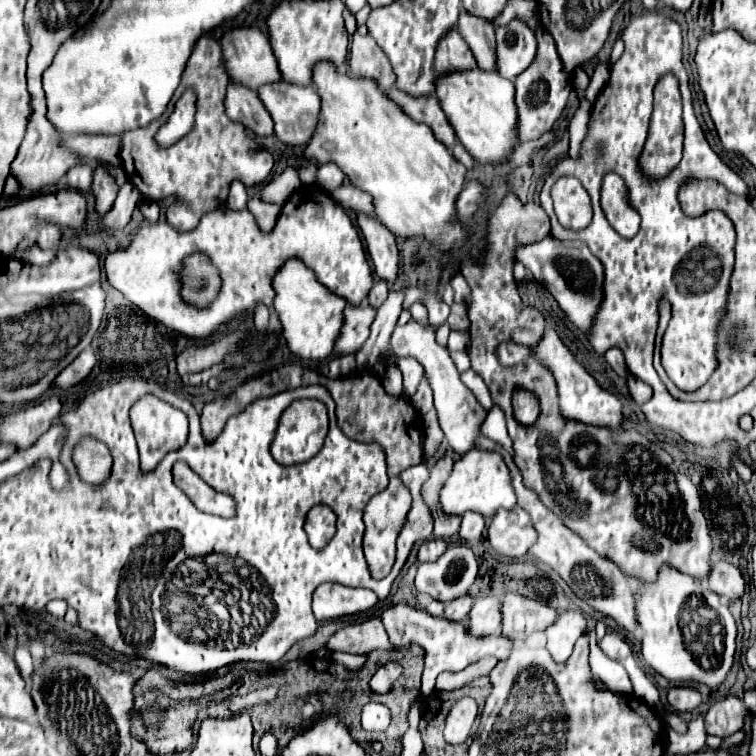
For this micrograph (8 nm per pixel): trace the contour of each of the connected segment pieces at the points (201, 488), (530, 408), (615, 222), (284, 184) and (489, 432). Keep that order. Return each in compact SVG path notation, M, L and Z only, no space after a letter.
M177 462L172 469L172 474L174 483L189 496L189 500L199 510L223 518L235 514L235 502L231 502L231 496L213 490L186 463Z
M517 390L515 398L513 398L513 410L515 410L515 418L527 426L537 418L539 402L533 394L529 394L525 390Z
M613 172L603 176L601 208L609 224L623 238L633 238L639 232L639 214L635 214L635 210L627 206L627 188L623 186L623 180Z
M287 168L281 176L271 180L269 184L261 184L257 188L257 196L263 202L273 202L273 204L283 204L297 188L301 186L299 174L295 168Z
M493 406L487 412L487 418L481 424L481 434L495 440L495 442L499 442L509 454L513 454L513 442L511 442L511 438L507 434L505 416L503 416L503 410L499 406Z

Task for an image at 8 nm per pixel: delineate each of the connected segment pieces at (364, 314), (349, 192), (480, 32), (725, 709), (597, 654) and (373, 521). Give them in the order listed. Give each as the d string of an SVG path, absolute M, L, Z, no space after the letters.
M369 304L347 306L347 322L339 342L335 342L335 354L353 354L369 338L369 328L375 320L377 310Z
M347 180L339 190L331 192L331 196L333 196L337 202L341 202L341 206L347 208L347 210L361 212L361 214L367 214L367 216L371 216L371 218L377 218L377 216L375 216L373 198L371 198L367 192L351 186L349 180Z
M467 14L459 16L459 32L469 44L477 66L485 72L497 70L495 56L495 28L489 22L479 22L479 18L467 18Z
M727 694L711 704L705 714L705 730L719 738L729 738L743 728L749 718L749 708L735 694Z
M596 631L589 633L589 664L592 672L597 675L610 690L627 695L632 695L632 685L623 666L608 657L597 646Z
M401 480L389 482L385 492L379 492L365 508L365 538L363 552L367 558L367 566L373 578L385 578L395 562L395 538L399 536L399 528L405 522L405 514L411 508L411 494L403 486Z

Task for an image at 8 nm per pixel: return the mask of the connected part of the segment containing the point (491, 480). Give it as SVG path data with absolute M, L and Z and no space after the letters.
M469 450L461 454L455 460L453 472L441 490L441 506L449 514L461 516L467 510L473 510L473 512L483 514L485 518L491 518L499 508L507 508L507 510L513 508L515 490L511 486L509 468L505 460L501 458L501 454L489 452L489 450Z

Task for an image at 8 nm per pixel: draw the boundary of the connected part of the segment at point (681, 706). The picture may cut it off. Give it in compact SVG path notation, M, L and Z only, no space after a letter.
M677 686L677 688L669 688L667 702L673 712L687 712L687 710L695 710L701 704L701 694L693 688Z

